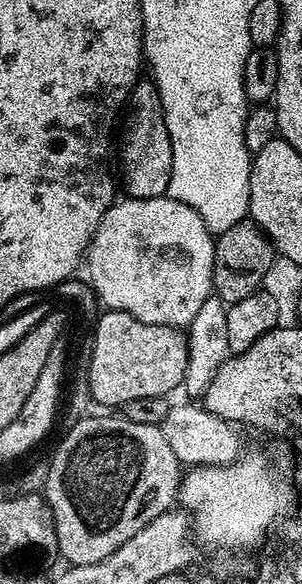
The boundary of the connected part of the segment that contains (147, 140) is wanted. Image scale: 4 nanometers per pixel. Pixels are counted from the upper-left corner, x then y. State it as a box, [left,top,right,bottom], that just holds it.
[121,80,173,198]

